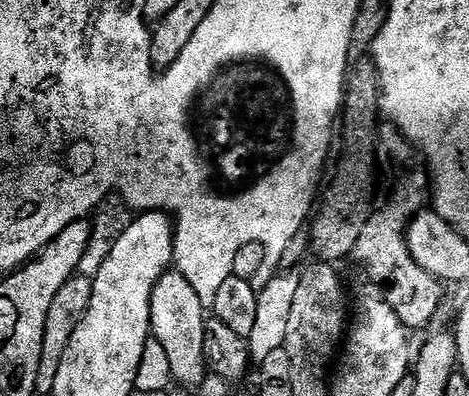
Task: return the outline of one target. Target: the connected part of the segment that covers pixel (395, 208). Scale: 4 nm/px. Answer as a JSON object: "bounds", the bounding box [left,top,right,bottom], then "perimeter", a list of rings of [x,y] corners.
{"bounds":[353,184,444,326],"perimeter":[[[399,184],[391,192],[387,204],[374,209],[367,220],[365,230],[361,230],[361,238],[357,238],[357,246],[353,253],[367,267],[371,280],[380,288],[382,299],[408,326],[427,324],[439,312],[439,303],[443,300],[444,285],[426,273],[413,260],[407,245],[408,224],[421,211],[418,200],[419,192],[411,184]]]}

